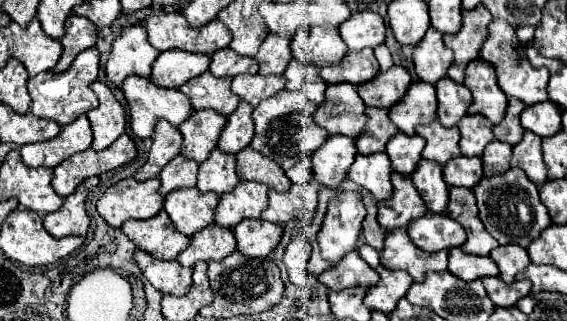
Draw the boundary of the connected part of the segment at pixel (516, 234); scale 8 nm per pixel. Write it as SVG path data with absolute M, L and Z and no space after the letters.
M509 169L495 177L483 177L475 187L473 193L477 197L479 217L485 225L485 229L501 243L517 243L521 247L527 247L533 239L541 235L543 229L551 225L549 213L545 205L539 201L537 187L525 177L523 169Z

